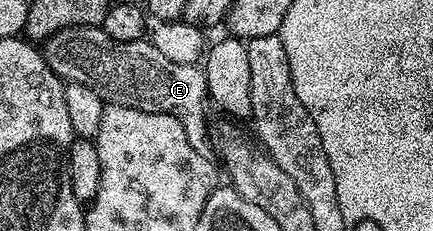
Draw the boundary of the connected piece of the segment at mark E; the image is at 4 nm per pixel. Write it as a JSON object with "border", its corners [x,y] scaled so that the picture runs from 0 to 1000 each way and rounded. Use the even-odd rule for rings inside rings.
{"border":[[[162,117],[139,126],[120,147],[95,195],[97,247],[111,286],[148,355],[203,372],[245,450],[275,450],[335,485],[367,485],[402,502],[425,545],[425,580],[434,580],[434,615],[448,645],[473,662],[480,641],[480,532],[476,537],[476,450],[480,468],[480,403],[476,390],[476,316],[455,273],[418,277],[379,251],[344,169],[314,182],[268,182],[240,147],[229,117]]]}

